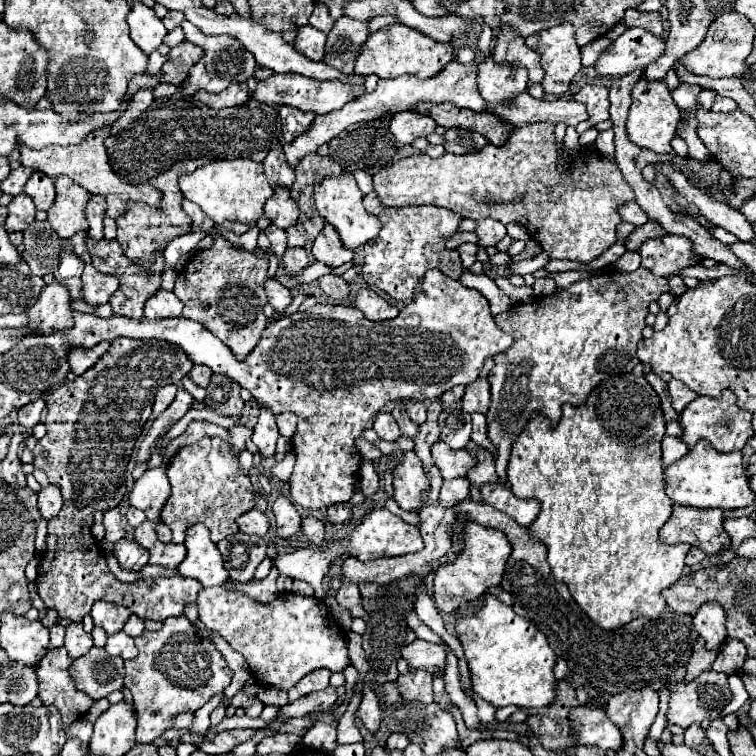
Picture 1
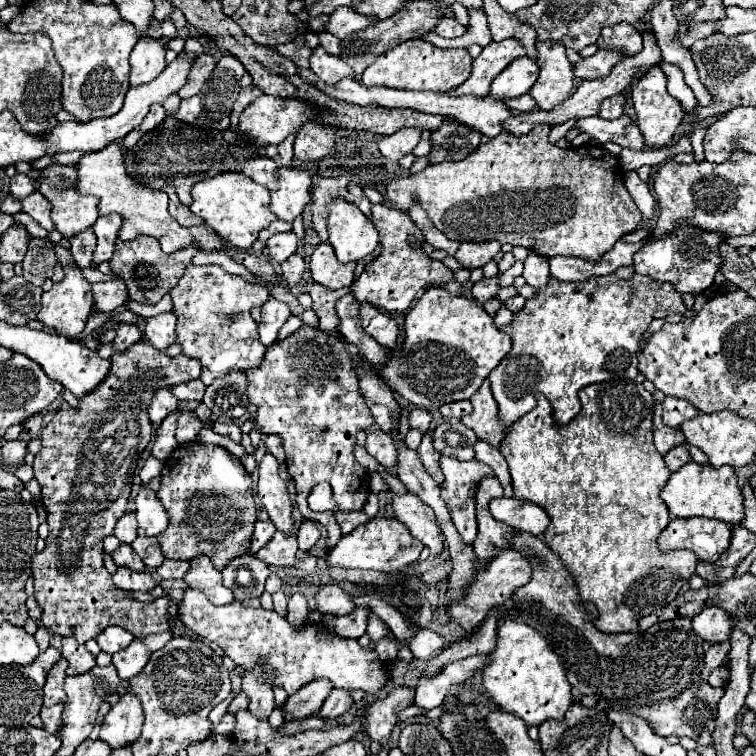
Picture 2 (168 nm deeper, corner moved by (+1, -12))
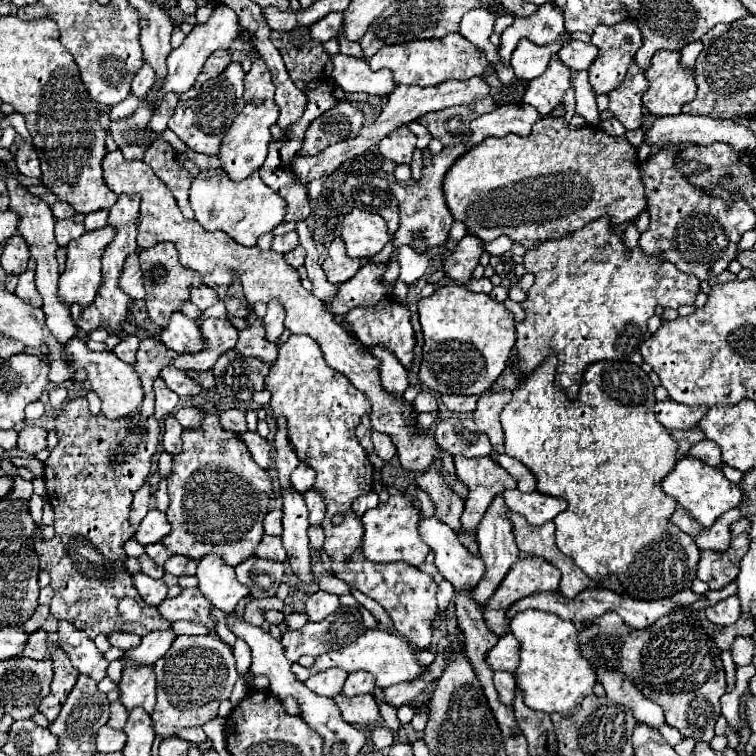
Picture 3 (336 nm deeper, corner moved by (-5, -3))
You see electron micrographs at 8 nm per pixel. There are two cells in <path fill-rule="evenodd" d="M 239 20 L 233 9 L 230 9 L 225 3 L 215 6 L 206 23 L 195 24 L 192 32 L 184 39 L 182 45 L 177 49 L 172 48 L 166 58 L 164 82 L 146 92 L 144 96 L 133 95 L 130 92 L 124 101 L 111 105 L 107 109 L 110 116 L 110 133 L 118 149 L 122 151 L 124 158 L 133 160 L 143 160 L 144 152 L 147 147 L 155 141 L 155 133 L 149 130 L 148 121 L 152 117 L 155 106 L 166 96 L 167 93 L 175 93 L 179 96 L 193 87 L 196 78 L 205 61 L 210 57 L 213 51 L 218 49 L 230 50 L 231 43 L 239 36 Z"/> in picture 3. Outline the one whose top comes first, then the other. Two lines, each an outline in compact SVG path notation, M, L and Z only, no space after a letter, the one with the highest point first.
M225 3L215 6L215 9L213 9L210 15L210 19L208 19L206 23L203 23L203 25L195 24L192 32L184 39L182 45L177 47L177 49L172 48L172 50L169 51L165 63L166 72L164 82L159 85L154 84L144 96L133 95L130 92L130 95L124 98L124 101L116 105L111 105L110 108L107 109L110 121L123 122L123 120L131 119L132 115L136 114L136 111L139 110L142 105L156 106L167 93L175 93L180 96L181 93L191 89L211 53L218 49L230 50L231 43L237 39L239 32L239 20L235 11L230 9Z
M142 105L131 119L110 122L110 133L124 158L143 160L147 147L155 141L155 133L149 130L148 121L155 106Z

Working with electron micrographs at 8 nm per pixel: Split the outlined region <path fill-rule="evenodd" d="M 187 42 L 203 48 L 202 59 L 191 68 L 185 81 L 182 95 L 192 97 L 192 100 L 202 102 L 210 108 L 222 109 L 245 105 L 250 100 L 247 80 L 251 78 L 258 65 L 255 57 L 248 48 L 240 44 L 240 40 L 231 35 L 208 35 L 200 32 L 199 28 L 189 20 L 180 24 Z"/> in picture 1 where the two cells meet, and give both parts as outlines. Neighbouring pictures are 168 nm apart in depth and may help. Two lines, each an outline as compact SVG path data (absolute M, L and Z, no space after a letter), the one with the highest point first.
M184 20L180 24L187 42L195 44L200 48L203 48L202 59L198 60L198 63L191 68L185 81L185 86L182 91L182 95L192 97L197 91L206 91L209 93L219 93L226 90L231 84L246 83L253 75L253 72L258 65L255 57L248 48L243 47L240 44L240 40L234 38L231 35L208 35L200 32L199 28L195 26L189 20Z
M247 82L231 84L226 90L219 93L209 93L206 91L197 91L192 95L192 100L202 102L210 108L222 109L245 105L250 100L250 93Z

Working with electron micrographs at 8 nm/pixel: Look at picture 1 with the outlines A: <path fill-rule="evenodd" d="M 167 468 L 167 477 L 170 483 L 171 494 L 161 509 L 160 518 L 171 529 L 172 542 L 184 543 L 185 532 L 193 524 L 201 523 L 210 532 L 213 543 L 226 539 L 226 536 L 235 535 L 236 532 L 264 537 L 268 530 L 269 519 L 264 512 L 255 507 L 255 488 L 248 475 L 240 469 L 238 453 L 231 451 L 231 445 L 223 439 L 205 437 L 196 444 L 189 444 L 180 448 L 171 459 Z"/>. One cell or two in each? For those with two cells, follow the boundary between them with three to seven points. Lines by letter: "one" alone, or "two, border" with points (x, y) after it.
A: two, border (253, 508), (251, 507), (235, 520), (238, 531)

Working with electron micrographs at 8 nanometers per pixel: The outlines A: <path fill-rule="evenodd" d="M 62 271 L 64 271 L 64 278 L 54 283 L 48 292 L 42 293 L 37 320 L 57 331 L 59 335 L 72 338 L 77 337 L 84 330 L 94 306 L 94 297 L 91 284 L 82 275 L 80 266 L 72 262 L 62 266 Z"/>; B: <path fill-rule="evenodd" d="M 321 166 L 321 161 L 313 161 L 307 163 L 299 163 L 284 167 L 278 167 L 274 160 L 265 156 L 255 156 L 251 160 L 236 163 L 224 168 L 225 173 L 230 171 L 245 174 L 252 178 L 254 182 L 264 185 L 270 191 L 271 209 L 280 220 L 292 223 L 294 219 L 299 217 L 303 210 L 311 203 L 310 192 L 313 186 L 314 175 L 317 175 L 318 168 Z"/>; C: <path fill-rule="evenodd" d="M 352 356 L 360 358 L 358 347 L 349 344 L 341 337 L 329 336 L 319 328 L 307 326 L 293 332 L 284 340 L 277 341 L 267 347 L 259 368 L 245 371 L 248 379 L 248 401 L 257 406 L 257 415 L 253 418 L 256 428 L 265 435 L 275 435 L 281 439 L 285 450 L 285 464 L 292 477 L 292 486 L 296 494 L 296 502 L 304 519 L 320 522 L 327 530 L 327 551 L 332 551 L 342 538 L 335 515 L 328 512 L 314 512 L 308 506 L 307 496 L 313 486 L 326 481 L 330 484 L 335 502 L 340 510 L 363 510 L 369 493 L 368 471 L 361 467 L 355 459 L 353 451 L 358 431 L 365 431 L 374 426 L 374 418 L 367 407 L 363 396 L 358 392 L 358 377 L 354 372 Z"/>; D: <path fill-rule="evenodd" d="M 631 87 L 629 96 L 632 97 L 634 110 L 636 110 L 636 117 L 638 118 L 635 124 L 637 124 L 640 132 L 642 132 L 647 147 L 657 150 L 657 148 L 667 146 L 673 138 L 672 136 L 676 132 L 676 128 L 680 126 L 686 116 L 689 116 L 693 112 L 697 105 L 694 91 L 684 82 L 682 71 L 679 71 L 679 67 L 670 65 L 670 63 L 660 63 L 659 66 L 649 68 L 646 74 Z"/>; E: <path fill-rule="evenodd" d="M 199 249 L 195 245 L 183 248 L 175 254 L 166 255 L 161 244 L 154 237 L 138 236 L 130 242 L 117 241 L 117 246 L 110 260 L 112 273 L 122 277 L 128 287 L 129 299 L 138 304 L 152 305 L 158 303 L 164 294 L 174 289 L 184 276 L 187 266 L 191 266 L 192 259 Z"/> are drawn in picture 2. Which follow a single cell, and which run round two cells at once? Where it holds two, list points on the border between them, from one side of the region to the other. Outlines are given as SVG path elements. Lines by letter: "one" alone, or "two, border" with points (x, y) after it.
A: one
B: one
C: one
D: two, border (659, 65), (665, 76), (666, 90), (678, 102), (686, 115)
E: one

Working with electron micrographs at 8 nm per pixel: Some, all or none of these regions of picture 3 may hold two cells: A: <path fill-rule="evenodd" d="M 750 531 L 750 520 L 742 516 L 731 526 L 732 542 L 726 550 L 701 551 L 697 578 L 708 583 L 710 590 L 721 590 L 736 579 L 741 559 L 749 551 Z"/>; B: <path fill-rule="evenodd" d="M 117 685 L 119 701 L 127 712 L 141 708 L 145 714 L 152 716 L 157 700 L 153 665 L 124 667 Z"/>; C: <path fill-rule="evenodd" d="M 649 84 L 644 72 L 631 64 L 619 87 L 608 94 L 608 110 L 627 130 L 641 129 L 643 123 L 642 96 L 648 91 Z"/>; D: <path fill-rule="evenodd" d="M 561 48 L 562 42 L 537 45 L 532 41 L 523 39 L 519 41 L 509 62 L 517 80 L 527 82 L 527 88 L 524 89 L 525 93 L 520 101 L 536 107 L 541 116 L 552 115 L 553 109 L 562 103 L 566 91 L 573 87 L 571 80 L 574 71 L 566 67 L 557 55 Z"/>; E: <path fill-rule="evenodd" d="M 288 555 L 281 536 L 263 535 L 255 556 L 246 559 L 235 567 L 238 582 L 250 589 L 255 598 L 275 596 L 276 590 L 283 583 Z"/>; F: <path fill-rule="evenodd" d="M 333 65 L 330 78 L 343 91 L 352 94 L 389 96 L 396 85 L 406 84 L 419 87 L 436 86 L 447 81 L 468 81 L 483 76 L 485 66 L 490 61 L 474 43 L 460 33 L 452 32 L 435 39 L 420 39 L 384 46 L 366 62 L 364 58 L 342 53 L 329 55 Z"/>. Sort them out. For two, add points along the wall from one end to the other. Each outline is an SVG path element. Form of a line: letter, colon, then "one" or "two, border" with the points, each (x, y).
A: one
B: one
C: one
D: two, border (556, 54), (554, 53), (550, 57), (546, 70), (527, 82)
E: two, border (255, 556), (272, 558), (282, 562)
F: two, border (367, 61), (368, 66), (372, 70), (388, 69), (391, 72), (392, 79), (397, 84)

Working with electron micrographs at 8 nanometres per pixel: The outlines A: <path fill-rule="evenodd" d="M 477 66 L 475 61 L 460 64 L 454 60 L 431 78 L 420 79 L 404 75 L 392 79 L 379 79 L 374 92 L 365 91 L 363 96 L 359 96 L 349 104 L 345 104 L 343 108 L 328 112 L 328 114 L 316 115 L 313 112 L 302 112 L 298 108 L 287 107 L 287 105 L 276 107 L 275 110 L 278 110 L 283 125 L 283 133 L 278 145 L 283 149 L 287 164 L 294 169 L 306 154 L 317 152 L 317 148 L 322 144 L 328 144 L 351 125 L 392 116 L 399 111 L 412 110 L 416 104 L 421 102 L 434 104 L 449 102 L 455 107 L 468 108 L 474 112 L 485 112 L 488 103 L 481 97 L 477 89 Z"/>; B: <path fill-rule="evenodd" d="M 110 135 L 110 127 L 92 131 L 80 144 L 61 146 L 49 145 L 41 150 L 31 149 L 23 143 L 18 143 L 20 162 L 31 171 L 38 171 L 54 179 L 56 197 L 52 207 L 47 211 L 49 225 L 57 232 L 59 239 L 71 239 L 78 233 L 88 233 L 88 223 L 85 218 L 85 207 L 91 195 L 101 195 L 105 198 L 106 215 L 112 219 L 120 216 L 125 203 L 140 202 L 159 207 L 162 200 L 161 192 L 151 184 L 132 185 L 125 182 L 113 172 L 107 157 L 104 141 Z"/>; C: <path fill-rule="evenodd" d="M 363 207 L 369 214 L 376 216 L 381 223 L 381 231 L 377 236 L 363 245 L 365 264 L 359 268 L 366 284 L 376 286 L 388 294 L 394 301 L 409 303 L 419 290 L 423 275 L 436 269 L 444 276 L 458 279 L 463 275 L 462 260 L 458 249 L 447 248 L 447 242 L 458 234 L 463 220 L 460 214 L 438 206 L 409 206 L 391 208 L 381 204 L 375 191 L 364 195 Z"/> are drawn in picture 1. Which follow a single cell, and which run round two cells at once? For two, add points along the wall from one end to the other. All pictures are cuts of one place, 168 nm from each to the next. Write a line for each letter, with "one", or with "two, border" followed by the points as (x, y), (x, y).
A: two, border (315, 114), (310, 125), (290, 142), (280, 138)
B: two, border (54, 179), (59, 175), (64, 175), (79, 183), (92, 194)
C: one

